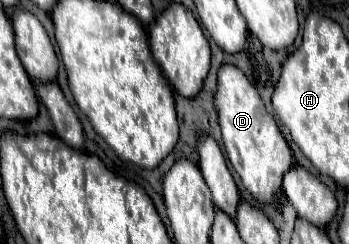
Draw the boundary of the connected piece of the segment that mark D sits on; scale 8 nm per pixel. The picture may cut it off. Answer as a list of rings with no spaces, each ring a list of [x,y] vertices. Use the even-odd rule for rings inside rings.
[[[226,64],[218,70],[214,108],[220,118],[224,150],[244,186],[258,202],[274,202],[274,198],[282,194],[282,176],[292,168],[292,154],[256,88],[232,64]]]

